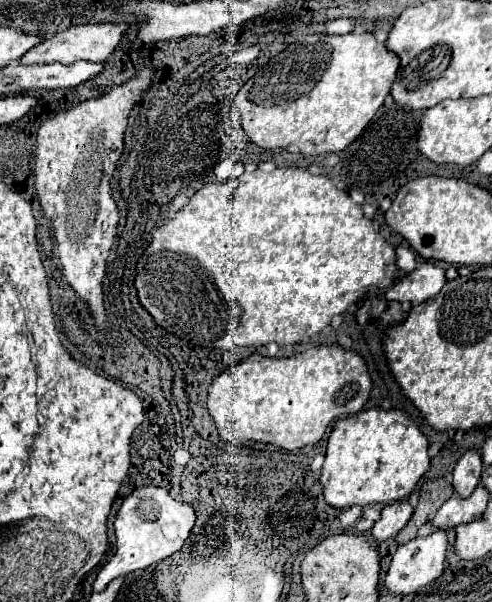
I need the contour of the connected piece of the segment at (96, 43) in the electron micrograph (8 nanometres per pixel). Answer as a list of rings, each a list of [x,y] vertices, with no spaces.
[[[88,23],[80,27],[70,27],[58,35],[54,35],[48,41],[38,43],[28,53],[22,55],[22,65],[48,65],[48,63],[62,63],[70,65],[74,61],[92,61],[92,63],[104,63],[106,57],[114,51],[114,47],[120,43],[122,35],[126,31],[126,25],[114,25],[114,23]]]

